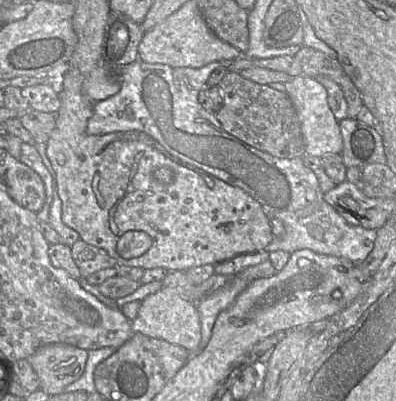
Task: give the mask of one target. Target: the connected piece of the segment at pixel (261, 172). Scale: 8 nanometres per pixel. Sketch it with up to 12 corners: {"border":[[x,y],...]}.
{"border":[[136,60],[93,103],[88,135],[138,131],[254,198],[265,248],[363,262],[377,230],[324,200],[302,158],[227,133],[212,72]]}

